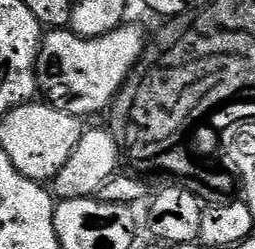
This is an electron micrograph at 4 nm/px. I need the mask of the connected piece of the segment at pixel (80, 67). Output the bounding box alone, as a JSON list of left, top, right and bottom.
[36,25,146,117]

